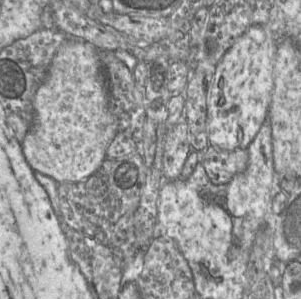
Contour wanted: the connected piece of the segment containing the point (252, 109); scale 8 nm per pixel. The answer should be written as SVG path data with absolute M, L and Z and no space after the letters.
M261 26L249 27L216 66L207 100L209 145L222 150L247 149L268 117L274 89L278 42Z

